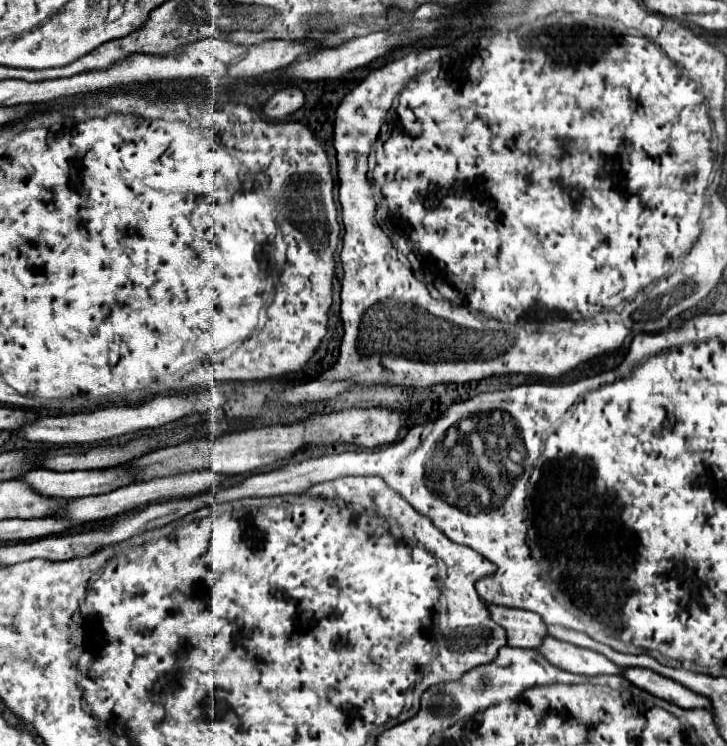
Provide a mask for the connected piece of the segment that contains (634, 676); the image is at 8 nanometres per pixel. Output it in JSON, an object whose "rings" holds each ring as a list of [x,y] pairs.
{"rings":[[[628,669],[628,675],[624,675],[630,683],[636,683],[636,687],[644,687],[648,693],[668,701],[668,703],[674,703],[682,709],[710,709],[710,699],[686,689],[684,685],[672,681],[672,679],[666,679],[658,673],[654,673],[652,669]]]}

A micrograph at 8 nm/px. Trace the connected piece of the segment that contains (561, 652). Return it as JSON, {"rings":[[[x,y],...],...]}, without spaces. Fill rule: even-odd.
{"rings":[[[552,637],[544,639],[544,647],[538,649],[542,655],[546,655],[546,659],[570,673],[576,675],[622,675],[624,667],[608,661],[604,655],[592,651],[592,649],[582,649],[576,647],[572,643],[564,643],[564,641],[556,641]]]}

